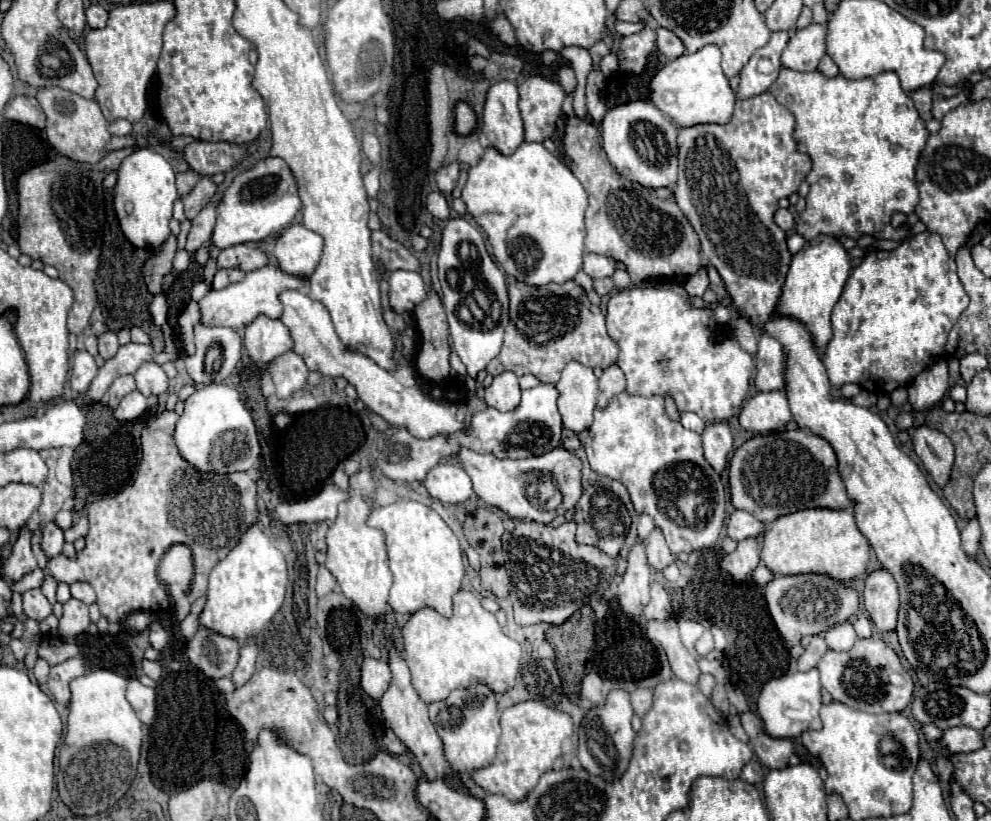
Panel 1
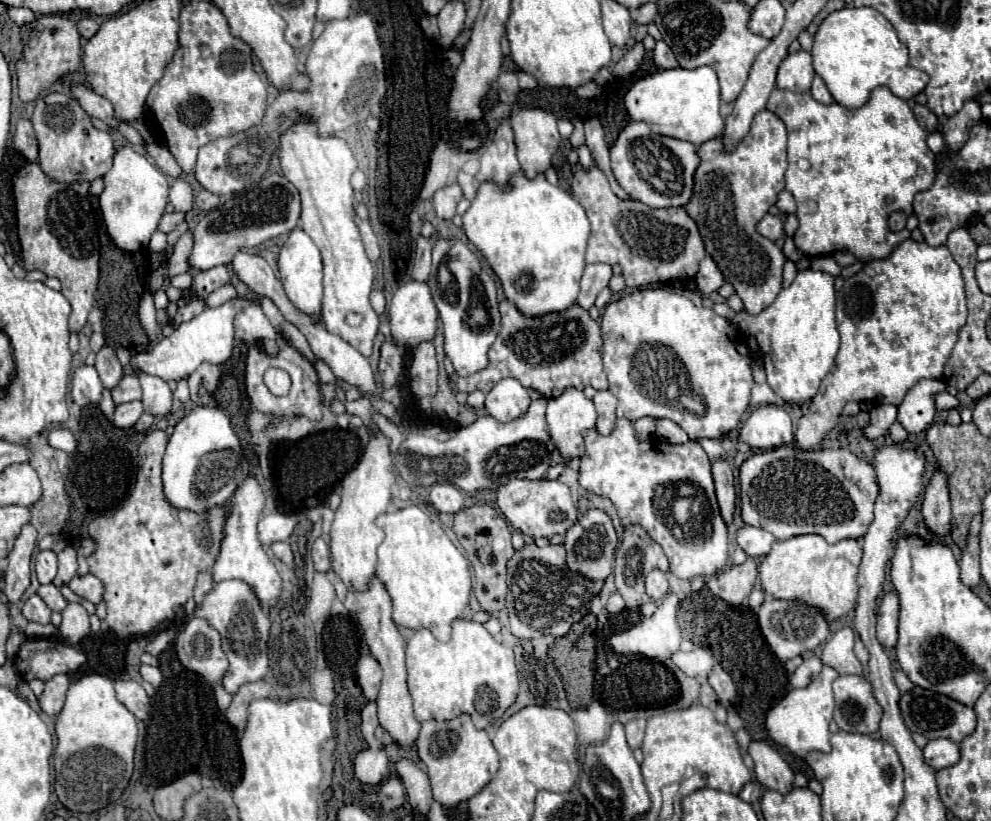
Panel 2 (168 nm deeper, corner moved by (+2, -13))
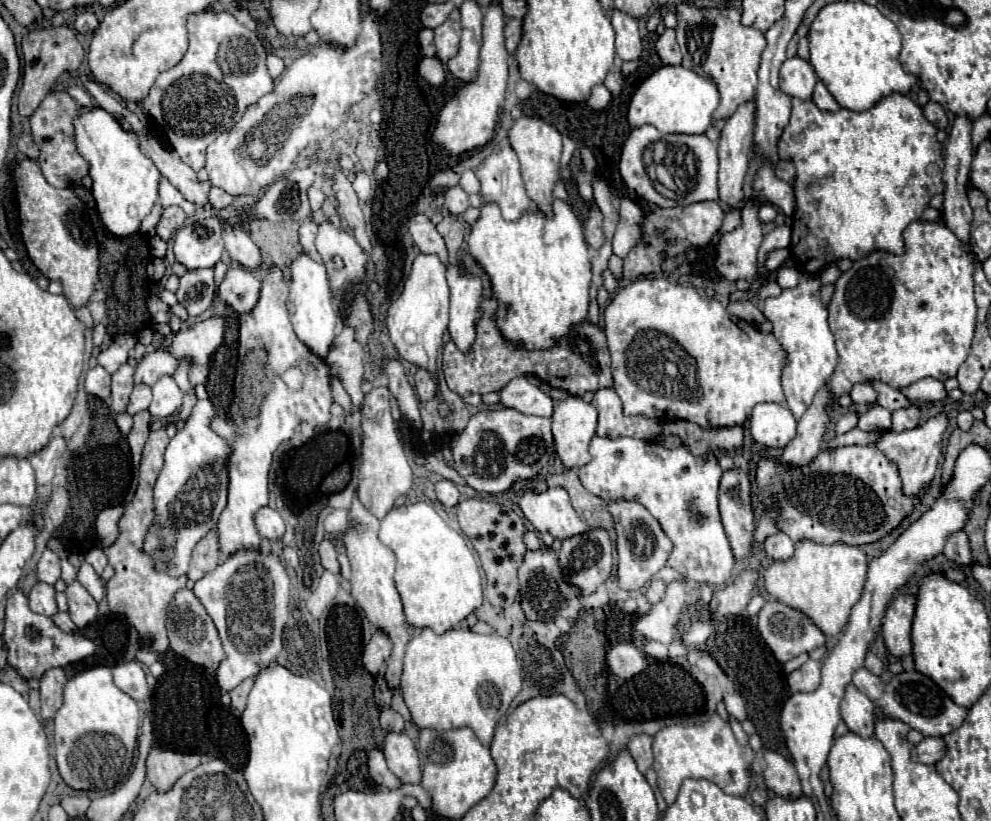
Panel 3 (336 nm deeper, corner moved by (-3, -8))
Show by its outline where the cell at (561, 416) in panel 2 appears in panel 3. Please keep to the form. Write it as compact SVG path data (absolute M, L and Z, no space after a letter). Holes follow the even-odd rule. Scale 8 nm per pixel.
M582 398L556 402L552 414L554 446L566 468L580 468L590 462L588 444L596 434L596 408Z

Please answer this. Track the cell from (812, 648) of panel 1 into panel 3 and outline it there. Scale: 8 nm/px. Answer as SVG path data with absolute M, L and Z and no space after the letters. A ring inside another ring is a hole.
M808 660L788 676L790 692L812 692L820 684L820 662Z

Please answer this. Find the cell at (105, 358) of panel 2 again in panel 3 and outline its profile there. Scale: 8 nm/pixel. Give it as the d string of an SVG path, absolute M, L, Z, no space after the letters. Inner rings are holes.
M122 364L120 370L112 376L112 404L110 404L110 410L114 414L124 414L126 412L128 398L130 398L132 388L134 388L132 374L134 374L134 368L130 364Z

